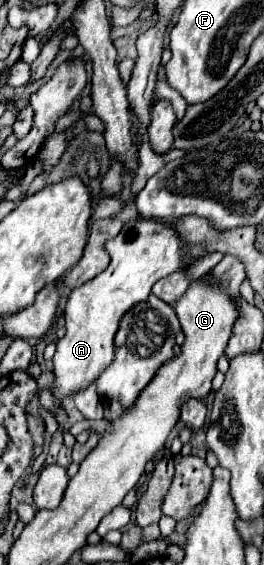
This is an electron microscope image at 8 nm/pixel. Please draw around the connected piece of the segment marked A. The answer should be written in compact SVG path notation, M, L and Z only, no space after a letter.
M128 220L122 226L120 234L108 240L104 248L110 256L110 266L94 280L82 284L80 288L74 288L66 300L66 308L64 308L66 336L58 340L56 354L54 354L54 376L56 376L58 396L72 396L74 392L86 388L90 382L96 380L96 374L100 374L114 358L114 334L124 312L130 310L134 304L144 302L158 280L178 272L190 260L190 248L182 240L182 236L176 232L172 224L160 222L160 220Z

